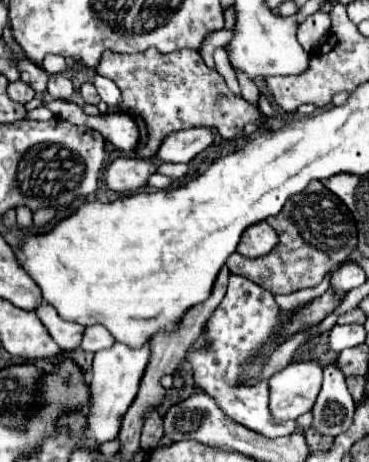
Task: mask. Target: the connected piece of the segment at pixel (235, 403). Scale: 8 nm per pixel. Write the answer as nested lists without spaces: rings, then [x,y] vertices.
[[[231,274],[229,276],[229,288],[223,298],[223,302],[217,306],[217,310],[211,314],[211,318],[205,324],[205,346],[199,350],[191,350],[187,362],[193,368],[193,380],[195,384],[207,392],[219,408],[231,416],[235,422],[267,436],[287,436],[291,434],[297,424],[287,422],[279,424],[271,420],[269,414],[269,384],[265,380],[249,386],[243,382],[243,370],[247,370],[263,352],[265,344],[273,342],[277,334],[283,328],[283,312],[279,304],[275,302],[275,296],[265,290],[263,286]]]

